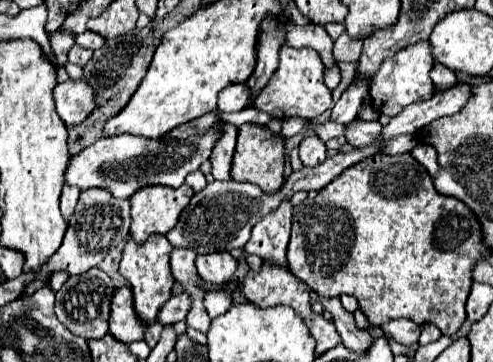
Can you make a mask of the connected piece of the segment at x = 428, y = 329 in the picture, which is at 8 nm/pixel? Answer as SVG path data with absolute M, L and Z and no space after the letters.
M431 323L422 325L422 333L419 339L420 345L427 345L428 343L436 341L442 335L441 331Z

